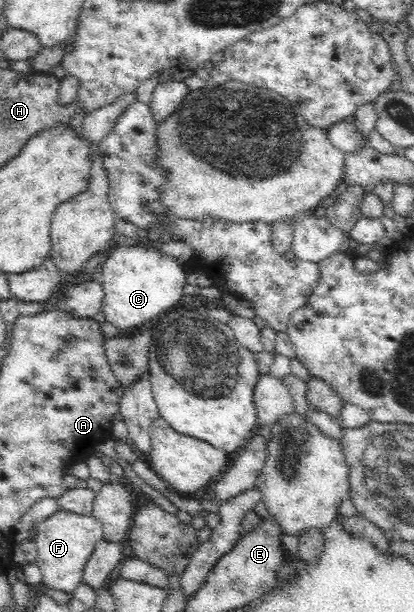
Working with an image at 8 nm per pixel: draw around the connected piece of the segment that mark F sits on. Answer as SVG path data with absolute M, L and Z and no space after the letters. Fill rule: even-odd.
M60 509L35 525L37 536L34 540L38 552L33 561L41 569L42 585L73 595L73 591L83 580L85 564L94 553L98 539L103 535L101 523L92 516L79 516Z

